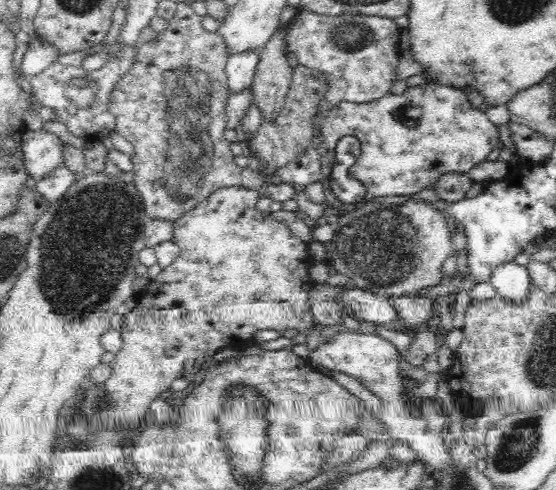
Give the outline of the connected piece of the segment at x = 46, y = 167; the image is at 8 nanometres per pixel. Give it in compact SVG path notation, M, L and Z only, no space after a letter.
M27 129L22 135L23 165L36 181L46 177L62 164L62 142L57 135L44 129Z

